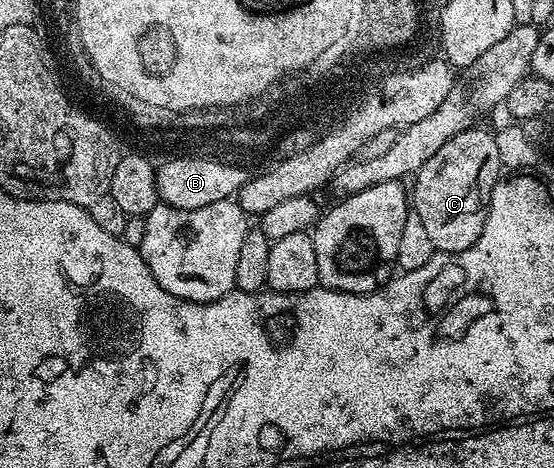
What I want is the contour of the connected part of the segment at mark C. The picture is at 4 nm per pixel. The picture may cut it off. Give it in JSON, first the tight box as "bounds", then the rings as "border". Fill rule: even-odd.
{"bounds":[413,126,501,252],"border":[[[482,126],[457,134],[414,173],[413,211],[425,226],[436,252],[469,250],[481,238],[491,195],[501,179],[497,142]]]}

